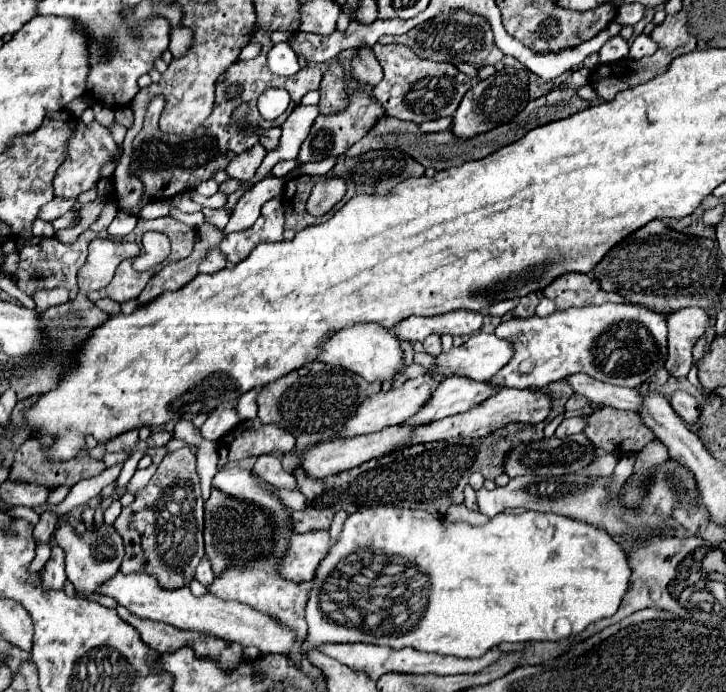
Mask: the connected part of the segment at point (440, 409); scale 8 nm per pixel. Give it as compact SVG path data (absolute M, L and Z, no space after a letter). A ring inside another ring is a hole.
M465 375L461 377L445 377L441 385L437 387L437 393L429 399L429 405L417 413L417 417L411 417L405 421L407 425L425 425L455 413L465 413L467 409L477 407L493 393L499 393L501 385L489 385L489 381L473 381Z

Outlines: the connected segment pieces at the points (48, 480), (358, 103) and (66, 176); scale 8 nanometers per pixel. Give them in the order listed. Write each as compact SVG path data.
M39 437L39 439L27 439L21 449L15 453L15 463L9 471L9 481L21 481L21 483L37 483L47 489L55 489L61 485L73 487L85 477L95 477L105 471L103 461L93 459L89 453L81 453L81 457L75 457L73 461L49 461L43 453L43 445L49 445L51 437Z
M357 89L357 91L349 93L345 109L341 109L337 113L331 113L331 115L319 115L315 119L315 123L311 125L311 131L309 131L307 139L301 145L301 151L299 151L297 159L301 163L307 163L307 161L321 161L325 157L343 155L343 153L347 153L347 149L351 145L355 145L359 139L363 139L369 133L369 129L381 117L387 117L383 105L377 105L377 101L371 95L367 95L363 89Z
M93 121L91 125L79 123L73 137L69 139L69 157L63 161L61 169L57 169L57 177L53 179L55 195L63 199L71 199L93 189L101 179L101 169L109 161L117 163L119 157L121 157L121 145L113 141L111 133L105 127L101 127L97 121Z

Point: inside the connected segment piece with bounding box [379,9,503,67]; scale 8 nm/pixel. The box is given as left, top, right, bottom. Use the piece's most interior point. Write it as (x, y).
(453, 38)

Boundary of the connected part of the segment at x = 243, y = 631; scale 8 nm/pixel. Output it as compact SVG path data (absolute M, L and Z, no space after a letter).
M117 573L117 577L111 577L101 589L101 595L113 597L119 605L127 607L133 615L141 619L151 619L151 621L161 621L167 625L173 625L183 631L199 631L199 633L209 633L213 637L221 637L225 641L237 641L243 647L253 645L257 647L263 655L265 653L289 653L293 645L297 643L297 631L287 627L283 621L277 617L263 613L251 605L237 603L237 601L225 601L215 597L213 593L207 593L203 597L193 597L189 587L181 589L161 589L157 585L157 579L147 575L147 573Z

